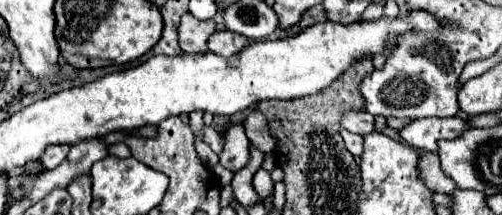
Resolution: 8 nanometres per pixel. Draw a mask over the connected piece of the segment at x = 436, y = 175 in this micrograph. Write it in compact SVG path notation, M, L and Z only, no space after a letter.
M422 153L422 163L420 163L420 173L422 173L422 181L426 183L426 187L430 187L436 193L446 193L452 195L456 191L454 181L450 181L450 177L446 177L440 169L440 161L436 153Z

